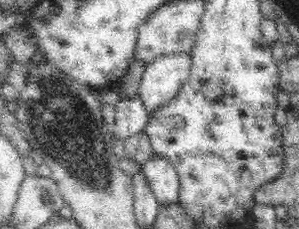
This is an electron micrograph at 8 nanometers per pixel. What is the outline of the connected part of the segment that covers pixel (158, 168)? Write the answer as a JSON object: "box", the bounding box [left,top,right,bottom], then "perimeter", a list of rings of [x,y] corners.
{"box":[140,156,178,207],"perimeter":[[[152,156],[144,164],[140,165],[142,176],[145,177],[146,185],[150,192],[161,205],[169,207],[178,204],[178,181],[177,171],[164,158]]]}

